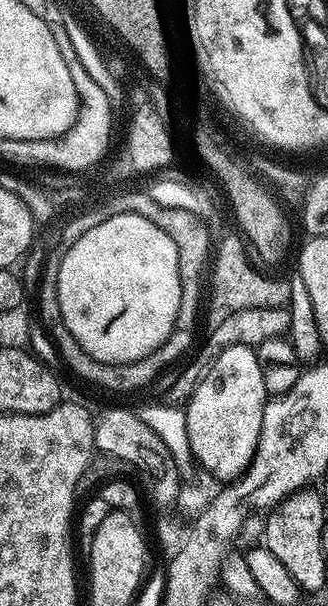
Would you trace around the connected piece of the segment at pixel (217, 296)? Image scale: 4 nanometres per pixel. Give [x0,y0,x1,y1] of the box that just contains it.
[208,235,291,331]

